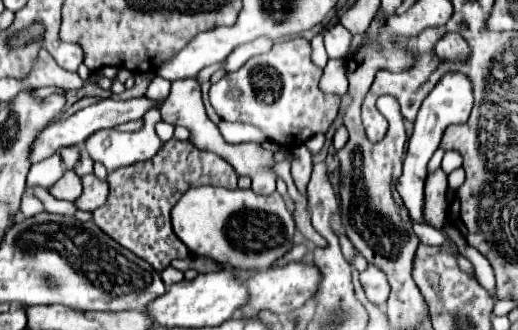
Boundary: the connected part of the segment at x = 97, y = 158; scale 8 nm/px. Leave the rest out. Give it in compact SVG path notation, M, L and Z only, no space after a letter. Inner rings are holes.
M152 108L144 118L144 128L138 132L100 130L86 138L86 152L94 162L102 162L106 170L150 160L162 146L162 140L154 132L154 124L160 120L160 110Z

